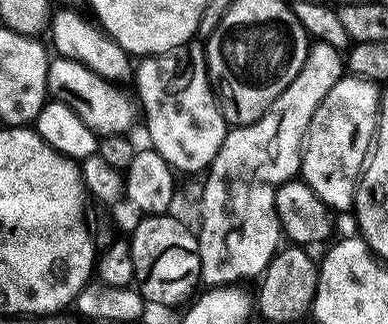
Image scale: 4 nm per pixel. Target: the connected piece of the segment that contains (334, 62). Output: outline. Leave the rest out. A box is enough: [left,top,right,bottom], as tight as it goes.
[196,43,344,287]

